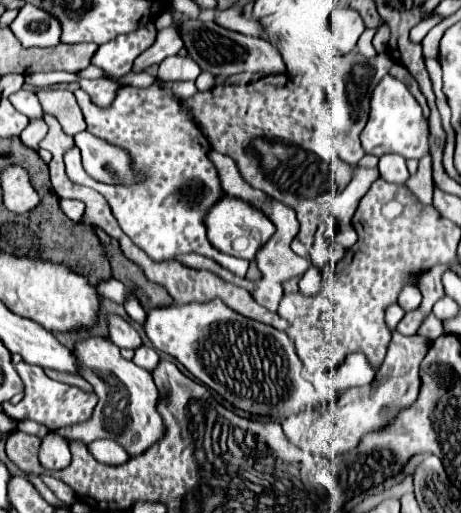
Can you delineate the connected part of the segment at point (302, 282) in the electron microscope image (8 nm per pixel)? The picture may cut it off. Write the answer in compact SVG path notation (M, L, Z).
M309 267L303 273L303 277L299 279L299 291L303 295L309 295L309 297L317 295L323 289L323 285L325 285L325 275L319 269L313 269L313 267Z

